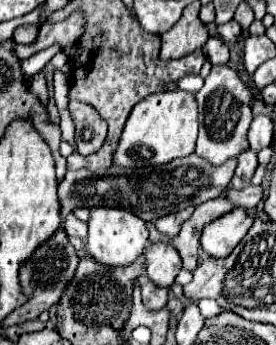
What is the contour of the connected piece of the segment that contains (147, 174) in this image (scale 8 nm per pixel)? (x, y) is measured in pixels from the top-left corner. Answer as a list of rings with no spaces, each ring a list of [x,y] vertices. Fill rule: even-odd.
[[[191,153],[183,159],[175,159],[165,165],[151,165],[151,167],[109,167],[99,171],[71,171],[67,169],[67,175],[63,183],[59,185],[59,199],[61,199],[61,217],[71,213],[75,207],[121,207],[135,215],[139,215],[145,221],[155,221],[167,213],[181,211],[183,207],[201,205],[209,199],[219,197],[237,167],[237,159],[227,159],[223,165],[211,165],[205,163],[205,159],[199,159],[199,155]]]

